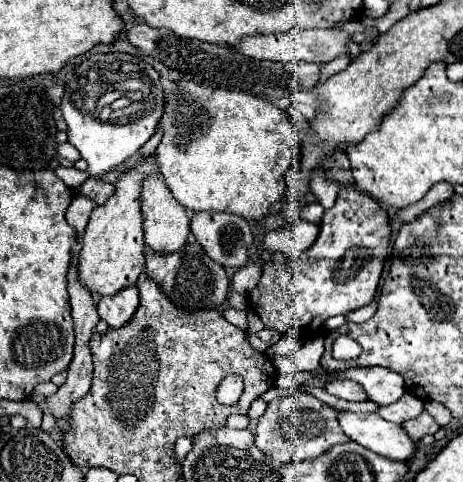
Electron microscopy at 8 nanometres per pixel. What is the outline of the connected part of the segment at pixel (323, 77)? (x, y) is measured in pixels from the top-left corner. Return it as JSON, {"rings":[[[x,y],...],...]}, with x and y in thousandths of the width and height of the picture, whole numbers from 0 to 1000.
{"rings":[[[752,106],[739,114],[732,114],[719,127],[698,133],[691,145],[689,172],[698,172],[715,158],[743,145],[754,133],[756,133],[756,110]]]}

